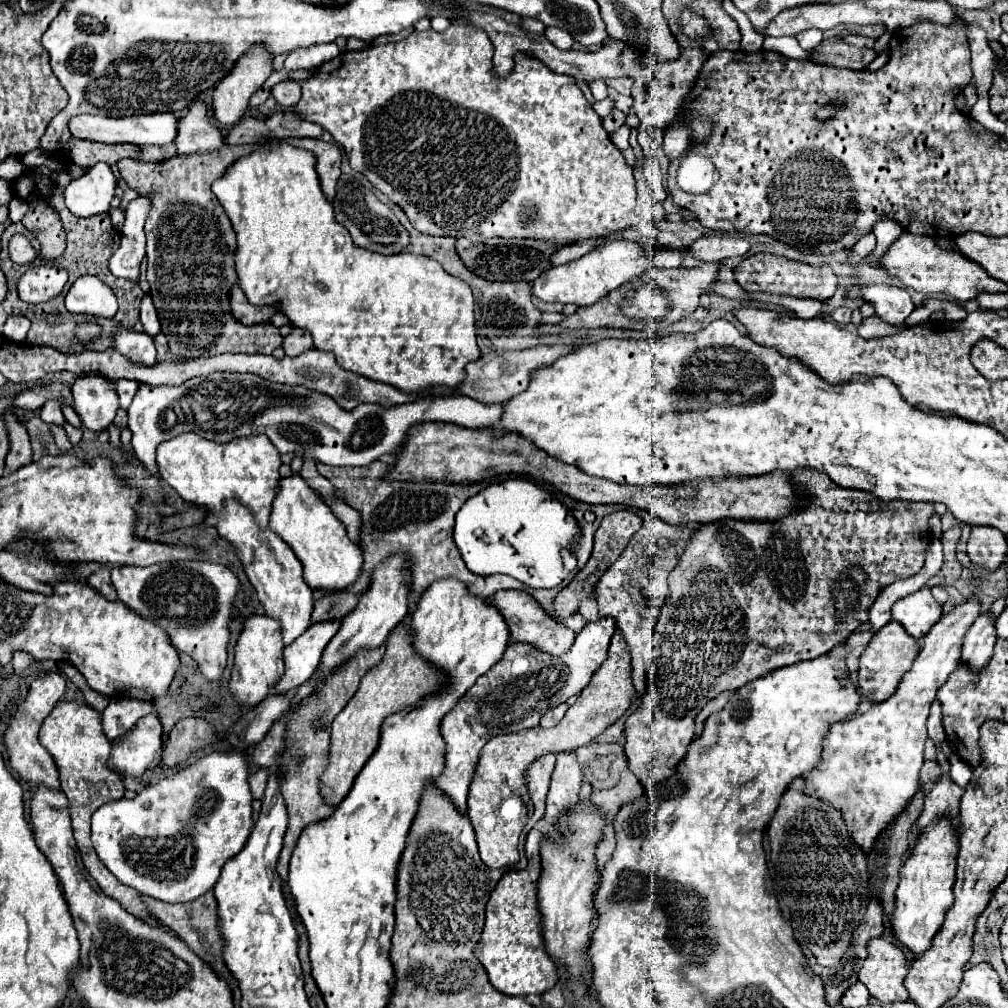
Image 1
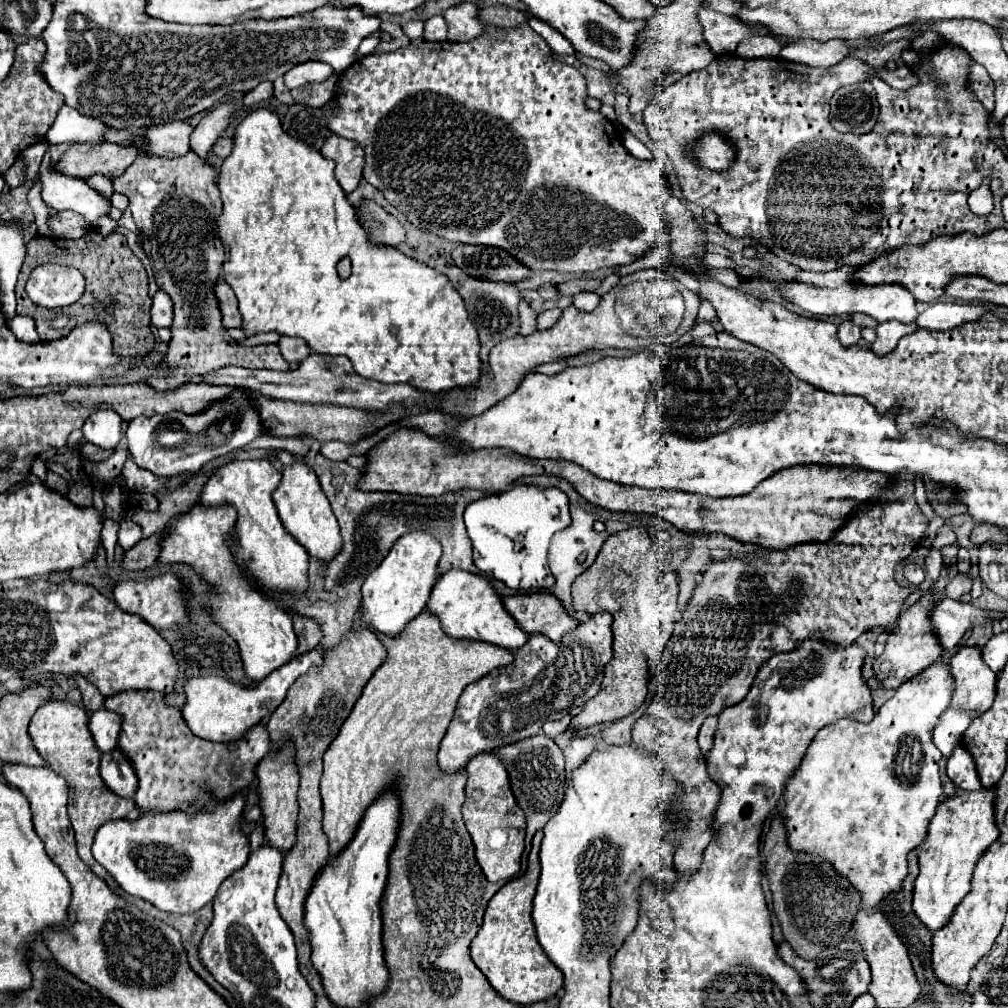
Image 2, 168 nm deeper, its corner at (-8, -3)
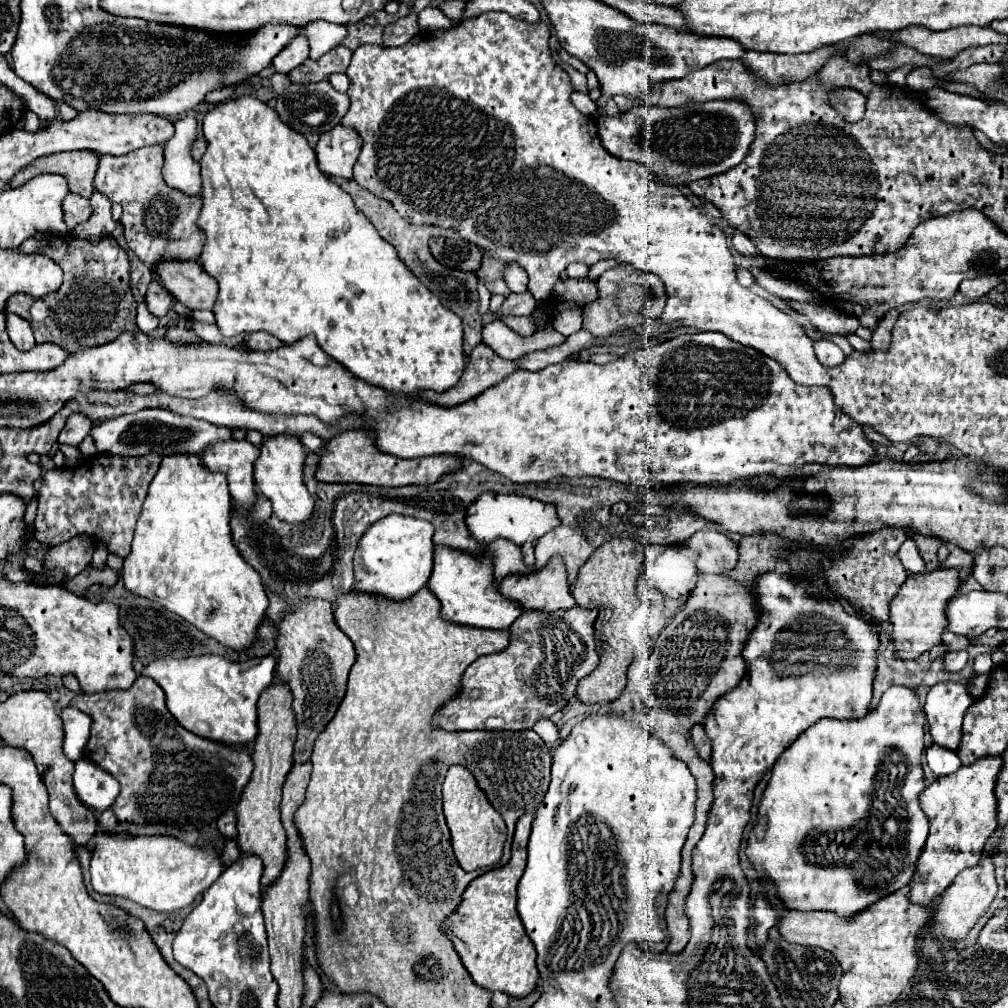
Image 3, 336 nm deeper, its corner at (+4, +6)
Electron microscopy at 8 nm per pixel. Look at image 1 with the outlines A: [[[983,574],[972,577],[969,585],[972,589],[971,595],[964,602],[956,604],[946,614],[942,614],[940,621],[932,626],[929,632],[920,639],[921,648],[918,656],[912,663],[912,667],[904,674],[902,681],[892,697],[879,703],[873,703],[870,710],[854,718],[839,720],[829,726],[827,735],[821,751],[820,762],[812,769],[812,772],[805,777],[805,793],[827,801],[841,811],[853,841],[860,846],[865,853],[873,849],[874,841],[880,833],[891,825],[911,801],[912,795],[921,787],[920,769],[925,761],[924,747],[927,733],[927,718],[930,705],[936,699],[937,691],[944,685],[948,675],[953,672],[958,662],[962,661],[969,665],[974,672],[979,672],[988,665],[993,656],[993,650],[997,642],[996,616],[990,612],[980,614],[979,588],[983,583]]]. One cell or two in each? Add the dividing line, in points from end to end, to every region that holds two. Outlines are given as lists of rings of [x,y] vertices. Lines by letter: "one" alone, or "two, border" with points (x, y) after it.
A: two, border (980, 614), (964, 634), (963, 641), (960, 644), (959, 658), (961, 660)

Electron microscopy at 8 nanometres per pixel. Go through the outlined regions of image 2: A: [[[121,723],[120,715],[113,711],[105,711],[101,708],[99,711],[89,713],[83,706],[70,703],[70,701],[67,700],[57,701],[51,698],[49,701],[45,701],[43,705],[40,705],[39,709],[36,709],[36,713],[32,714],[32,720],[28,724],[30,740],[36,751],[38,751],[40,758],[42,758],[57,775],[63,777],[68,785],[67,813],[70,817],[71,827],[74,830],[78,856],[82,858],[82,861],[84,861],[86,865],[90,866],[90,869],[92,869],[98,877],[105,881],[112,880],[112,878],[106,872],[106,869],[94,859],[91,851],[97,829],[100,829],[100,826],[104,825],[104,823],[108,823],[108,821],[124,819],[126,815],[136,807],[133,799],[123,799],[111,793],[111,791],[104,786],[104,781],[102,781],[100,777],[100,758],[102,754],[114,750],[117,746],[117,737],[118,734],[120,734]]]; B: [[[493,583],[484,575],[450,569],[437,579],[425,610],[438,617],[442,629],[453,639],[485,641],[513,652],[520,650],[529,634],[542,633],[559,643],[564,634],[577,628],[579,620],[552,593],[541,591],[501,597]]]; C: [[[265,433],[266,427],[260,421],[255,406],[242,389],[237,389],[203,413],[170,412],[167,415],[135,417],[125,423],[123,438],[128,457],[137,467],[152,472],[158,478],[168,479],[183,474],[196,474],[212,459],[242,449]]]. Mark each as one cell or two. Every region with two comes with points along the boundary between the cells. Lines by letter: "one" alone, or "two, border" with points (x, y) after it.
A: two, border (89, 713), (87, 728), (95, 748), (101, 754)
B: two, border (502, 597), (500, 599), (504, 608), (528, 634)
C: one

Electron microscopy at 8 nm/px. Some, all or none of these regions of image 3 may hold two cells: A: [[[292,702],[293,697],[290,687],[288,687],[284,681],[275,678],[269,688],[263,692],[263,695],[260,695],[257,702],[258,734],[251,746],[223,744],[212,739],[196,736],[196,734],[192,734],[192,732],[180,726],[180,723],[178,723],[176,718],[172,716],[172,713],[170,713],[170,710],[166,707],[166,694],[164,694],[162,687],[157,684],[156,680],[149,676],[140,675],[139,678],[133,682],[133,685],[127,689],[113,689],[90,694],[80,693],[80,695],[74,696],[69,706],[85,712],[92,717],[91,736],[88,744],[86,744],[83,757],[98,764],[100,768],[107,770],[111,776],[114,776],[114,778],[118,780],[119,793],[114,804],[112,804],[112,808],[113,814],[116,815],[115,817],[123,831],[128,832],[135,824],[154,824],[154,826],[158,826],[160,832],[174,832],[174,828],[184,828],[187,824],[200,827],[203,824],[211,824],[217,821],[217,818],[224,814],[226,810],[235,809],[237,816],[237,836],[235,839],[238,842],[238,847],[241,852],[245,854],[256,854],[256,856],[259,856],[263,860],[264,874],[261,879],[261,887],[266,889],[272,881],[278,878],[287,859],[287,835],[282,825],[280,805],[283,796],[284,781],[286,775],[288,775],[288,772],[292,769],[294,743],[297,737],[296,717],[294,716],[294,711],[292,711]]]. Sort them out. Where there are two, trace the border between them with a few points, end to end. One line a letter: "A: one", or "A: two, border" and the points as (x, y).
A: two, border (250, 746), (252, 769), (249, 778), (240, 792), (235, 808)

